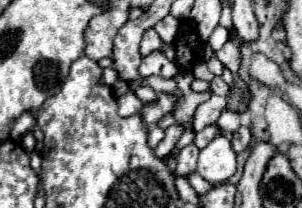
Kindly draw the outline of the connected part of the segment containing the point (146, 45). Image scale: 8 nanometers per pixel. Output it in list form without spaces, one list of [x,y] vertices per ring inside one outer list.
[[[148,29],[148,31],[144,33],[144,37],[142,37],[140,53],[146,57],[146,55],[150,55],[152,51],[160,51],[162,47],[164,47],[164,43],[162,43],[162,39],[158,37],[158,33],[156,33],[154,29]]]

